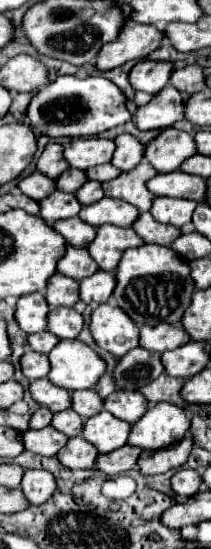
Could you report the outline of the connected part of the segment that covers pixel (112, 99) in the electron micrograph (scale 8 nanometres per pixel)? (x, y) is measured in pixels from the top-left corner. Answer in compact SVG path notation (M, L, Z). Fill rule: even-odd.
M61 76L33 96L27 108L27 118L29 126L37 134L47 134L53 138L89 138L133 120L133 114L127 108L125 96L121 96L121 90L111 80L103 76Z

